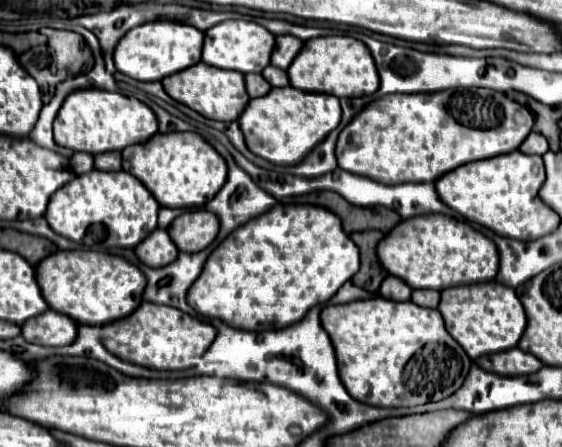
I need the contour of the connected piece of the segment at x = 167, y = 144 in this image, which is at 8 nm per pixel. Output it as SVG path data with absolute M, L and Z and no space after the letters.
M157 132L143 144L123 148L123 170L139 178L145 188L167 208L201 208L223 186L227 164L221 154L195 132Z

